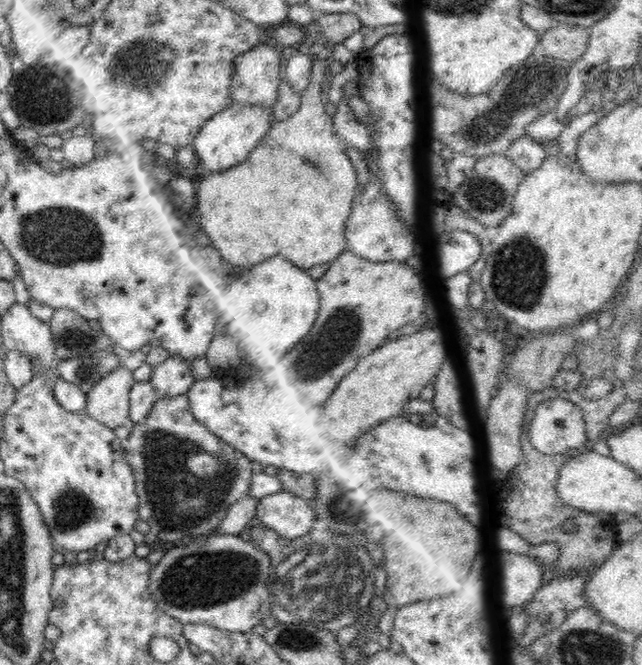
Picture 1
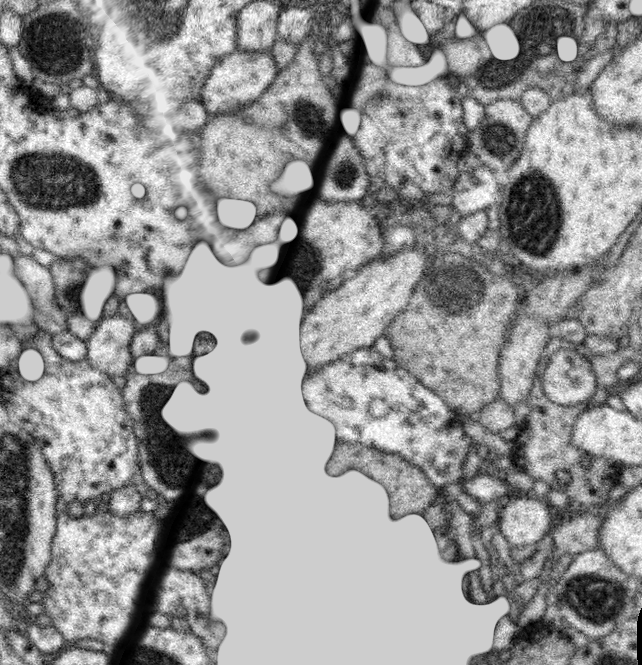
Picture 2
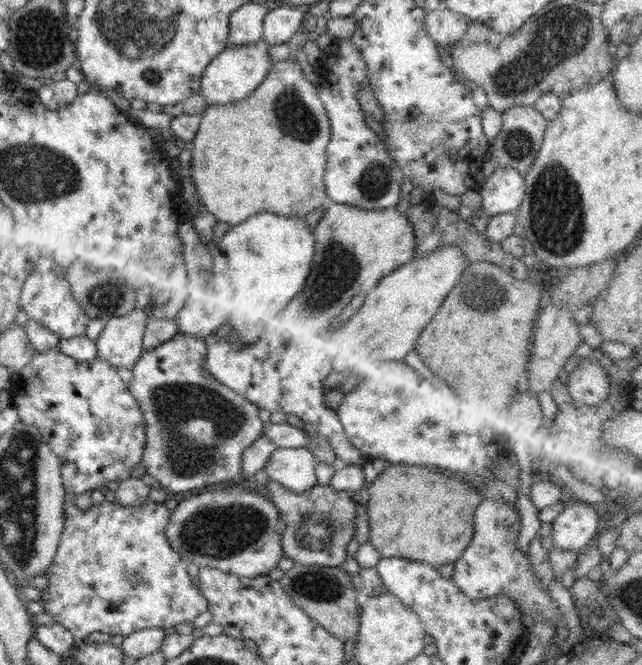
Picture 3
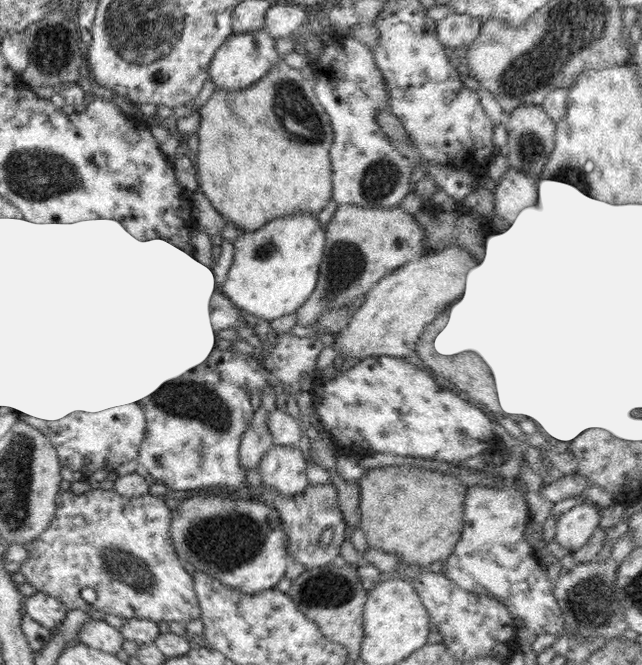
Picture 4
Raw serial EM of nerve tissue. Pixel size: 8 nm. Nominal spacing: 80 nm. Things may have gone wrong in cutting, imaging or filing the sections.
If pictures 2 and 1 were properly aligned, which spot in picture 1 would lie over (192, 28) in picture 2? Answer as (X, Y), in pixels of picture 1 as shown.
(193, 78)

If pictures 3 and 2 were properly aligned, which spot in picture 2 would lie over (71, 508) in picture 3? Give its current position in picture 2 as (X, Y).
(64, 512)

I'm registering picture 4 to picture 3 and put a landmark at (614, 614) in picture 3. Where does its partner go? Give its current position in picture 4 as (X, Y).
(606, 613)

